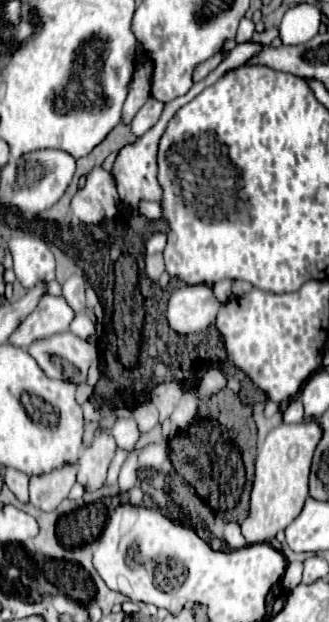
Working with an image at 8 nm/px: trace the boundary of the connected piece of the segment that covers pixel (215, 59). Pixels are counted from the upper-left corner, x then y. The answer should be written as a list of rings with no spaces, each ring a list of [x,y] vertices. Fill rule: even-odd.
[[[217,52],[215,56],[211,56],[205,64],[201,64],[201,68],[197,68],[197,72],[193,72],[193,82],[203,80],[203,78],[205,78],[209,72],[213,72],[225,58],[227,58],[227,52]]]

